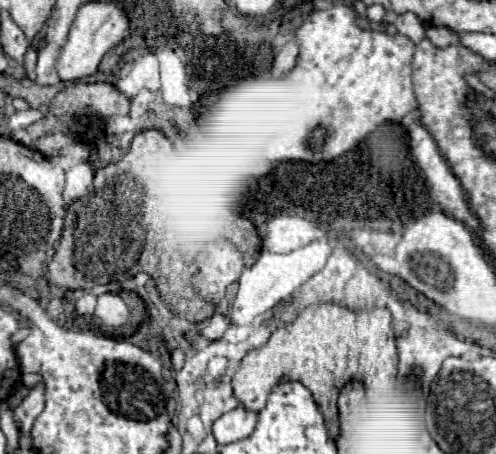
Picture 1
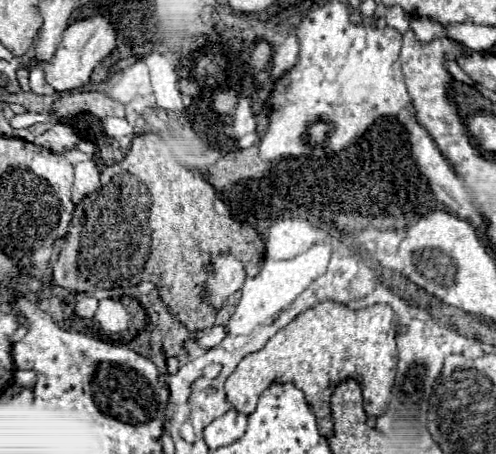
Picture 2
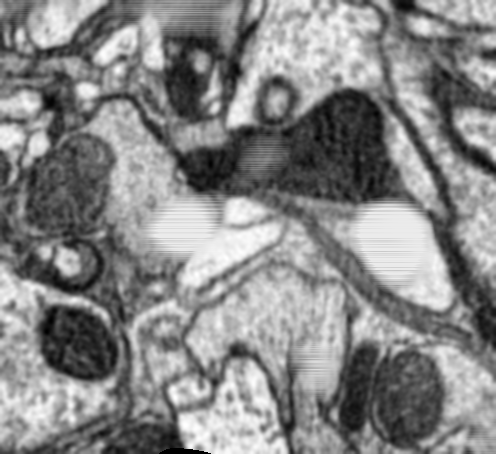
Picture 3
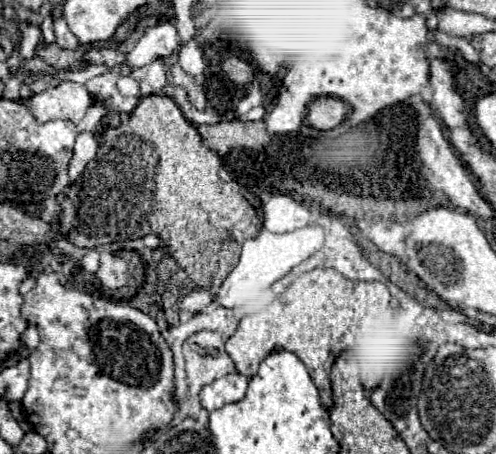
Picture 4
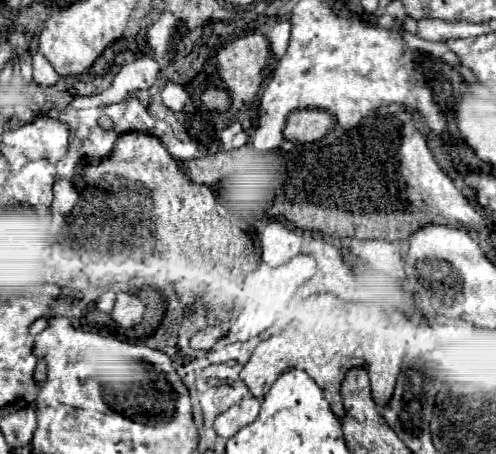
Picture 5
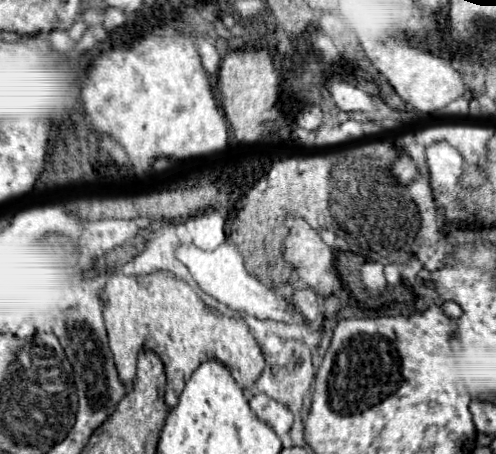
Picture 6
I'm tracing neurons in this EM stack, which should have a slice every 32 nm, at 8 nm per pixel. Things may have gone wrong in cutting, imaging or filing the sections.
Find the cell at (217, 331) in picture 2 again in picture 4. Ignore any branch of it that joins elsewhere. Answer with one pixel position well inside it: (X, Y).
(196, 301)

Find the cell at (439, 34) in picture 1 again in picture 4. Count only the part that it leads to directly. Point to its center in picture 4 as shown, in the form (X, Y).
(456, 24)

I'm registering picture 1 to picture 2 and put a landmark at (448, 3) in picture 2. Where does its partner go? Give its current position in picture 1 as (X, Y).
(466, 12)

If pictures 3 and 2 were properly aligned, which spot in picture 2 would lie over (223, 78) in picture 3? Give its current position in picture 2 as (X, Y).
(252, 116)

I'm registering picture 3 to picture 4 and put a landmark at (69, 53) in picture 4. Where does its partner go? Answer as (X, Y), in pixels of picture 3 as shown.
(28, 61)

